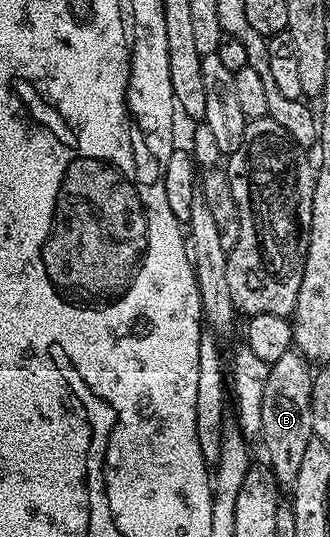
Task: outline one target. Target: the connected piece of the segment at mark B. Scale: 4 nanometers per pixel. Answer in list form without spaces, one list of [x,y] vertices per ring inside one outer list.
[[[297,350],[284,352],[281,359],[270,366],[265,381],[264,401],[261,403],[261,431],[258,434],[268,455],[268,467],[273,471],[279,486],[293,488],[305,448],[314,439],[312,431],[311,362]]]

